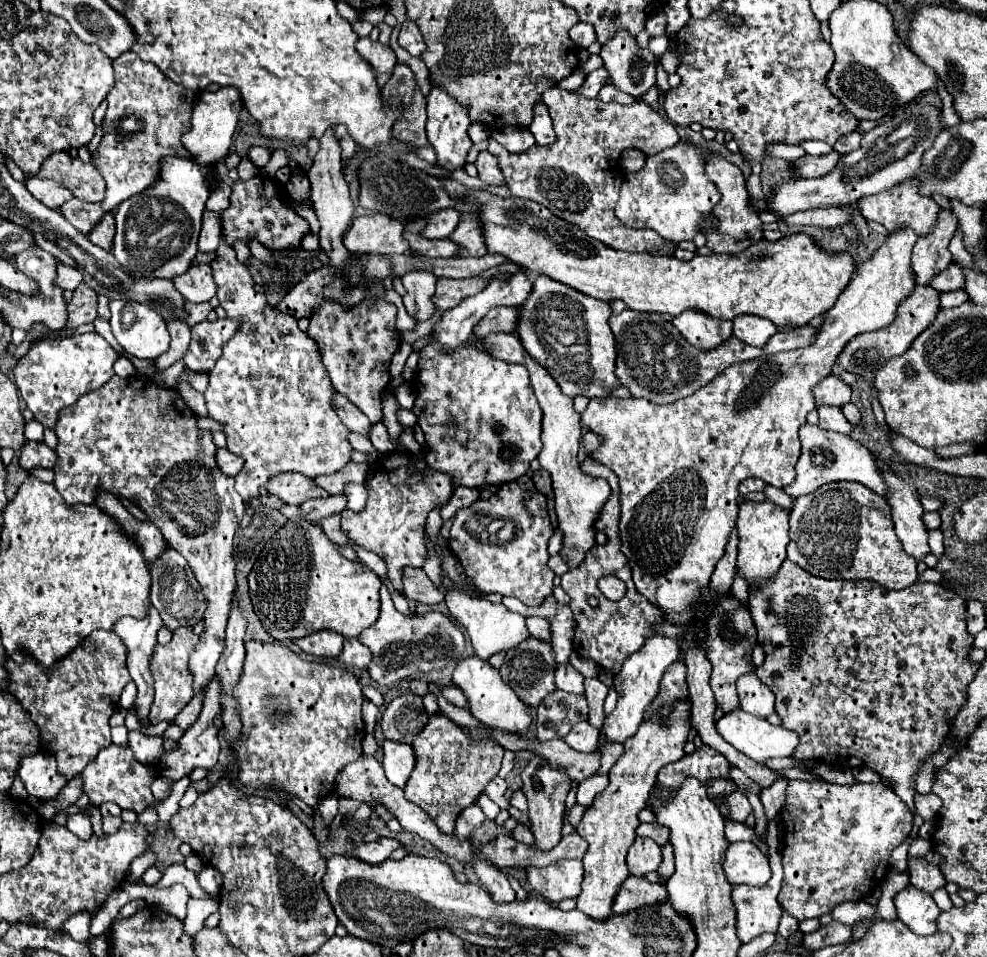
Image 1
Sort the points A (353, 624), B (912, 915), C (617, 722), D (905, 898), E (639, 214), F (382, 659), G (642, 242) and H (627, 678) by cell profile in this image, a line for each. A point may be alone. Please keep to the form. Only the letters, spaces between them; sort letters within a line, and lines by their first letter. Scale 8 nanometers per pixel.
A
B D
C H
E
F
G

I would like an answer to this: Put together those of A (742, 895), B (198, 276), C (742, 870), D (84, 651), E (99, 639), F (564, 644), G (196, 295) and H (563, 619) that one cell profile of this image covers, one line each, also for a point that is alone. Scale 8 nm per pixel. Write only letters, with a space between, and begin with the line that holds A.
A
B G
C
D E
F H

